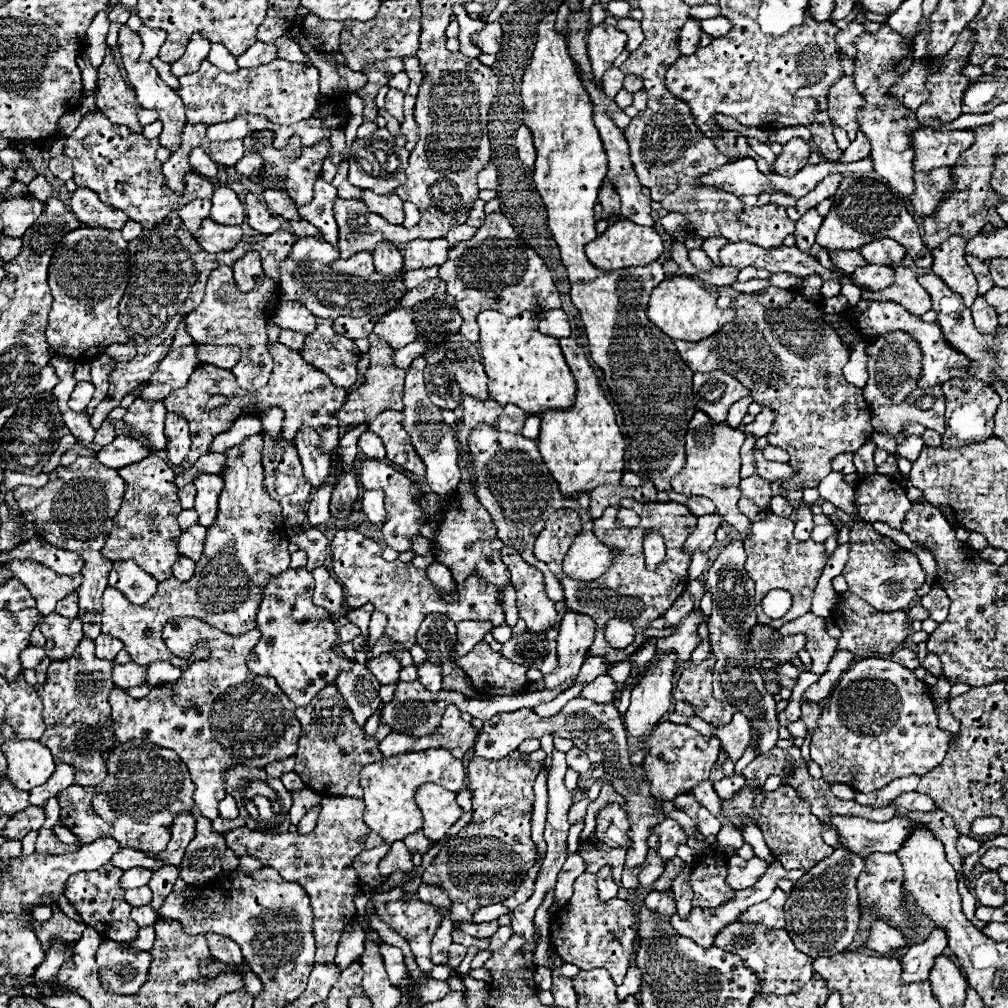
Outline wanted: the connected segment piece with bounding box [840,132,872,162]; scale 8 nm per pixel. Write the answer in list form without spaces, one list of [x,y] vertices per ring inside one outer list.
[[[862,132],[856,134],[856,140],[852,140],[852,144],[844,150],[840,162],[854,162],[854,160],[862,160],[866,156],[870,156],[870,144],[866,140],[866,136]]]

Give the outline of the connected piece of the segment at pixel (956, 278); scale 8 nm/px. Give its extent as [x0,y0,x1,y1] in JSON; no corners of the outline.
[932,236,978,308]

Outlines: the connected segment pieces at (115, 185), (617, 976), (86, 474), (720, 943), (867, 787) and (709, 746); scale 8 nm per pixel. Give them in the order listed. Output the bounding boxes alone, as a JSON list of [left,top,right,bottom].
[[64,114,216,230],[550,872,638,984],[14,458,126,640],[714,924,812,994],[810,658,952,792],[640,720,720,800]]

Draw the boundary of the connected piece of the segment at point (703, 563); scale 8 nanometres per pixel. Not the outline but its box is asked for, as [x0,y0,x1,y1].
[688,552,708,580]

